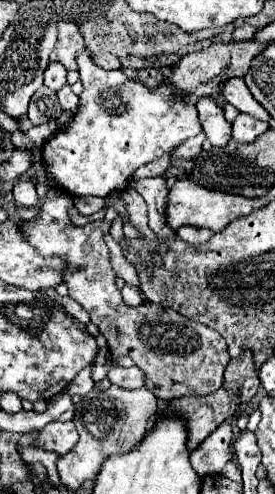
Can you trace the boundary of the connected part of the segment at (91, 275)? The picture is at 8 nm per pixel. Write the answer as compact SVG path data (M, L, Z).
M50 186L40 216L34 222L24 222L22 232L28 242L42 256L60 256L68 262L64 282L68 294L88 314L106 338L112 362L120 356L130 356L134 364L146 374L146 388L158 400L174 400L186 394L208 394L222 386L224 368L230 362L230 354L224 338L206 324L184 318L172 308L146 304L146 310L132 310L124 304L120 290L116 288L116 274L108 260L108 248L104 234L110 230L116 212L110 208L110 216L86 224L84 228L72 226L68 208L72 206L70 194L58 186Z

